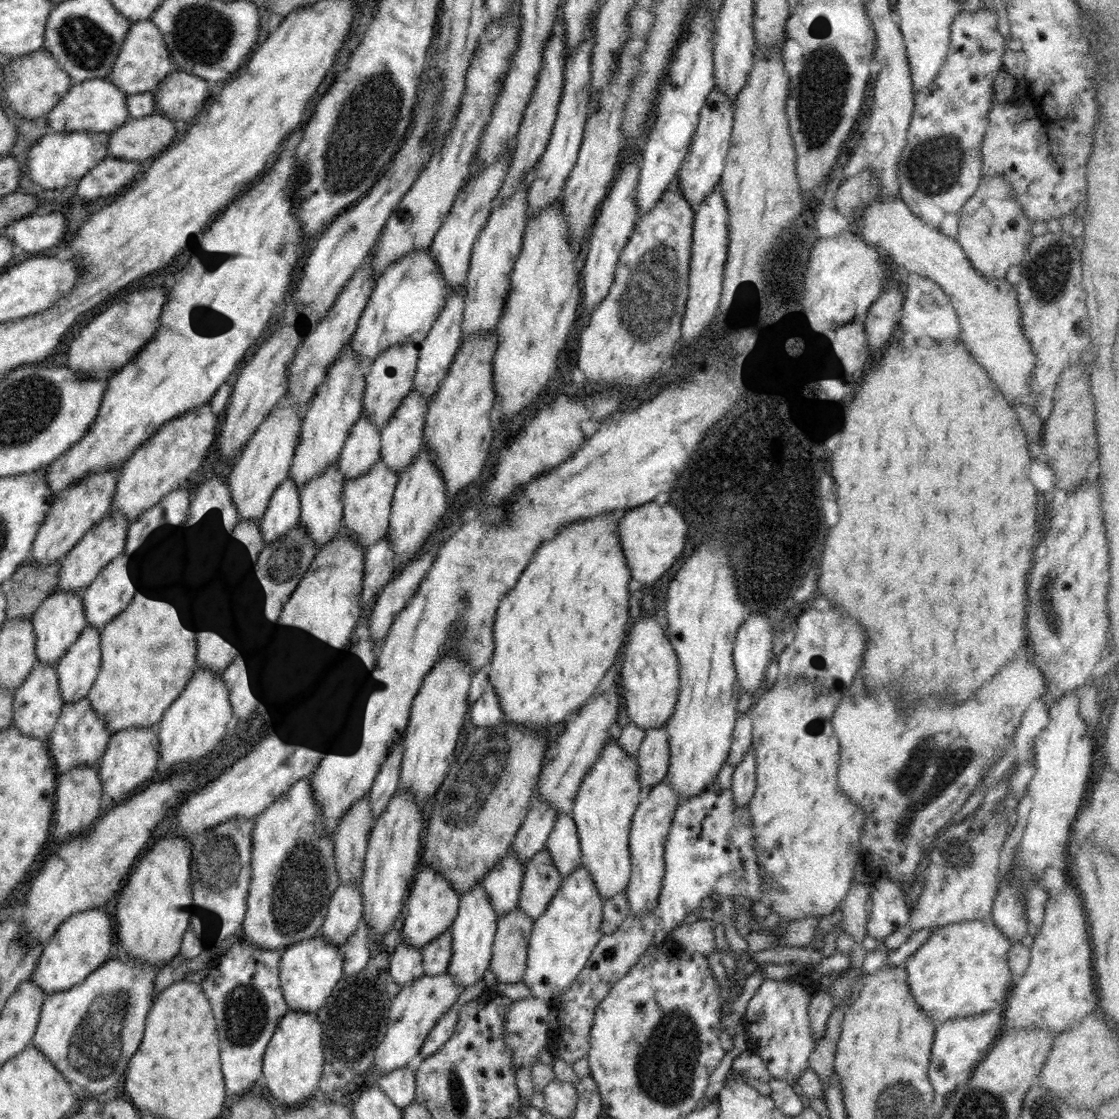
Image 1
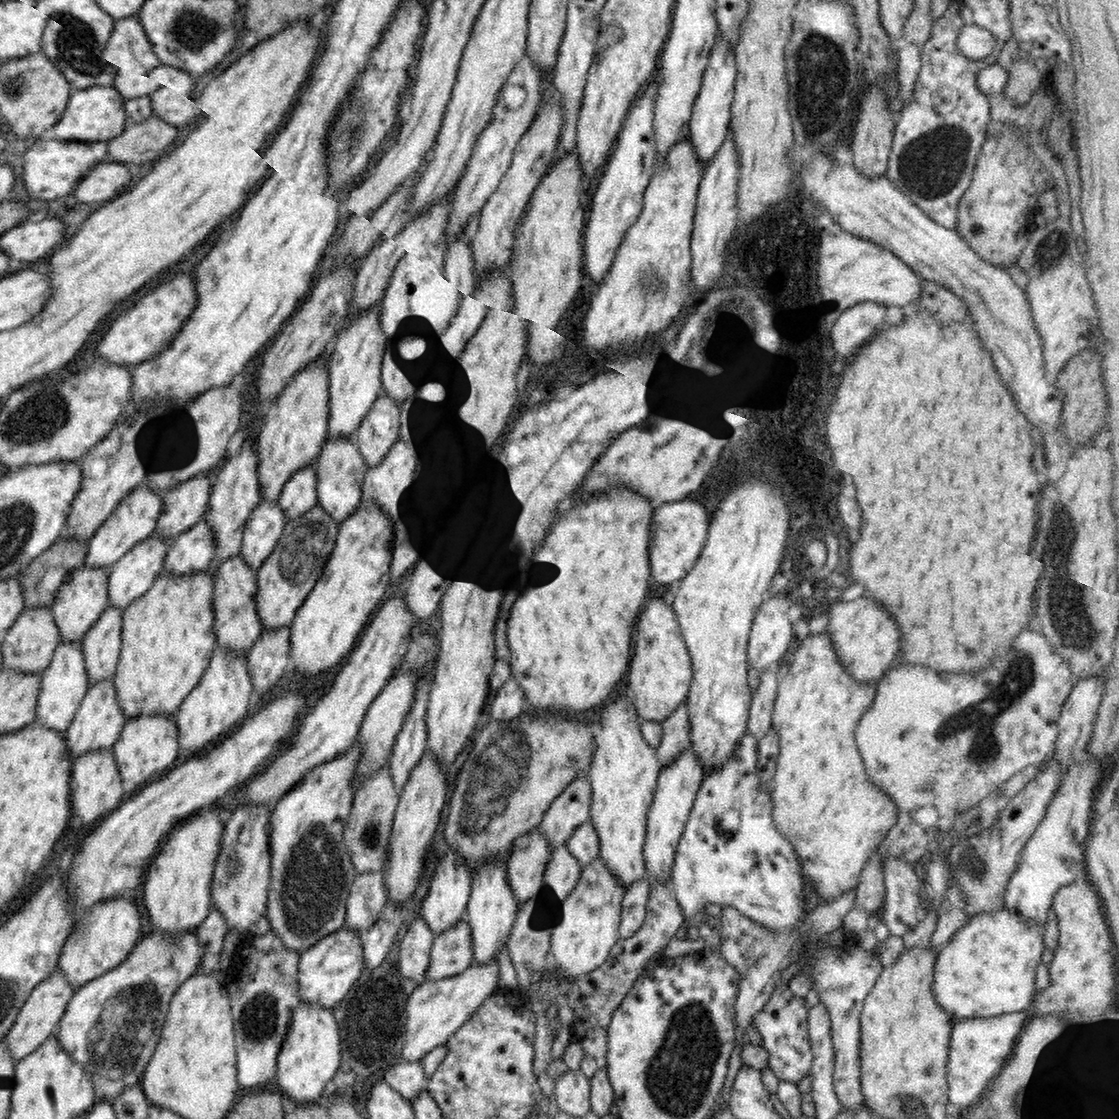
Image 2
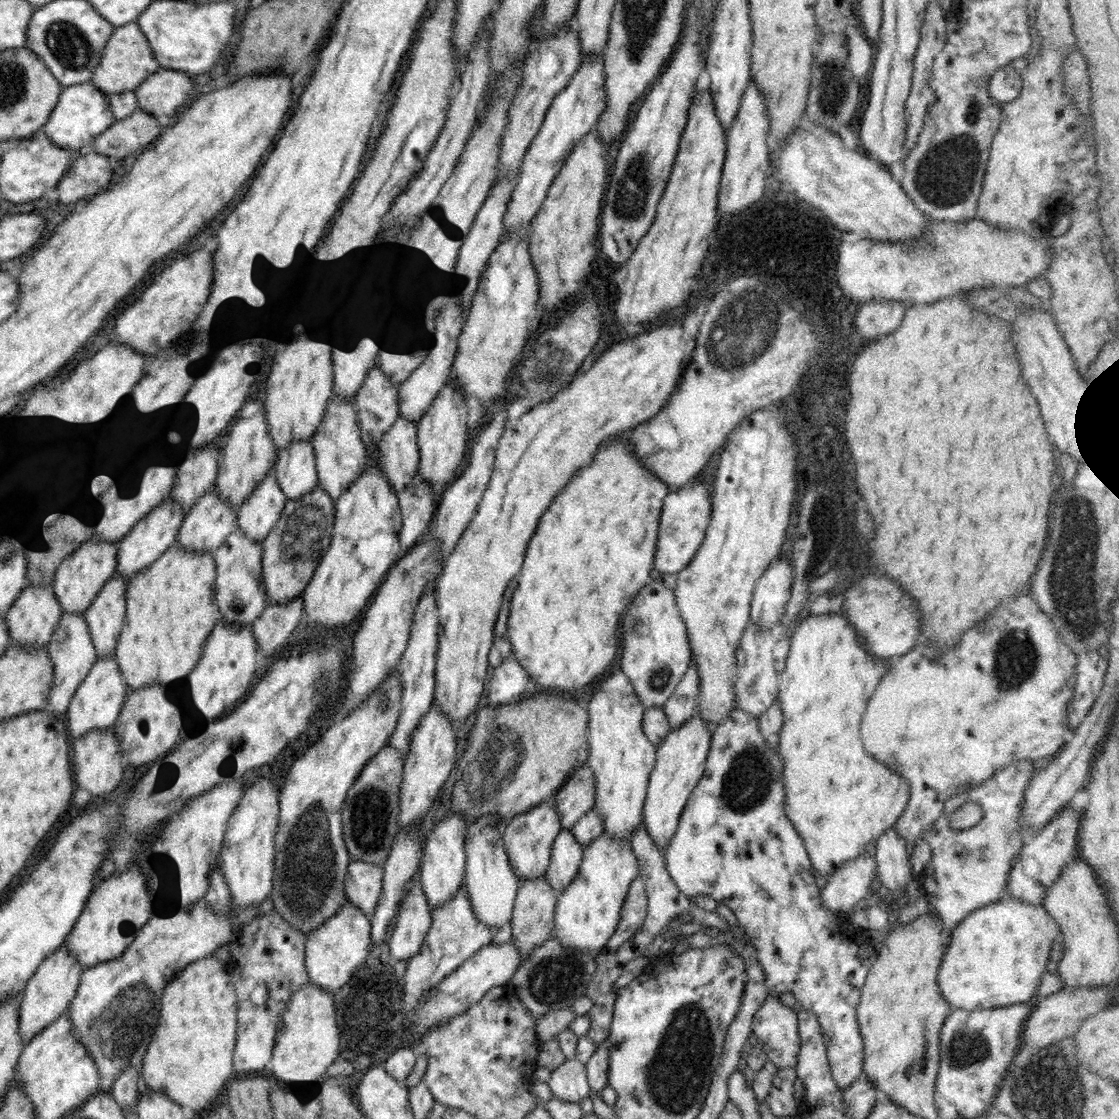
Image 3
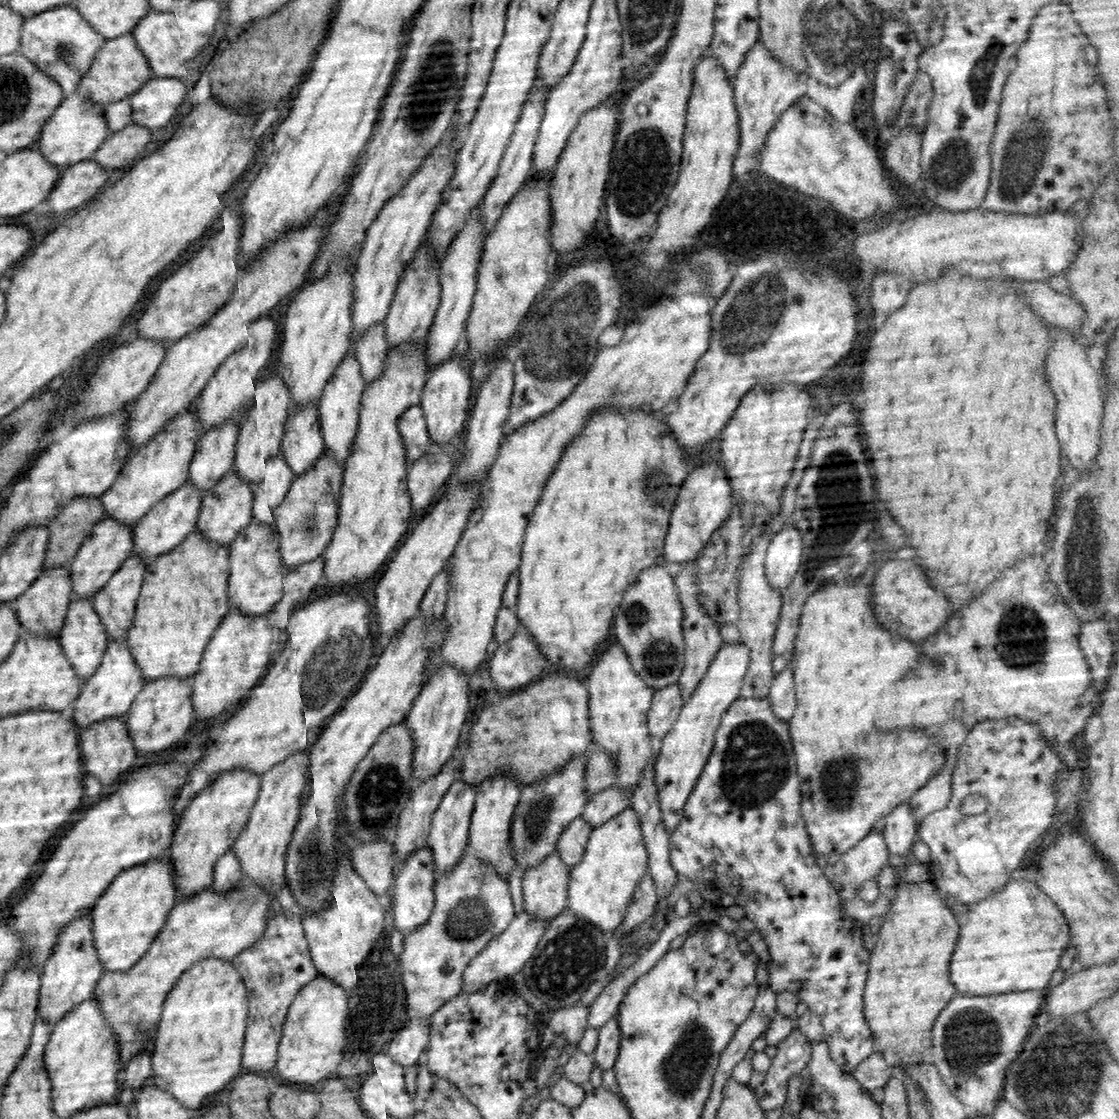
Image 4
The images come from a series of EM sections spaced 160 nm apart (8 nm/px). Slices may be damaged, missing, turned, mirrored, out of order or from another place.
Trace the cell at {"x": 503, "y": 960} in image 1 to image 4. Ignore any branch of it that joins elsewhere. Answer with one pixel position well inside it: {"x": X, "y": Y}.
{"x": 544, "y": 887}

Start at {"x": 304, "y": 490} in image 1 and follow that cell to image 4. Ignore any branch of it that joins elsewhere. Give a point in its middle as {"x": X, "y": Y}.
{"x": 338, "y": 410}

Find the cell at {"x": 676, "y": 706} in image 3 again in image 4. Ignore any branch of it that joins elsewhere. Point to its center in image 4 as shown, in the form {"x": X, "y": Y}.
{"x": 702, "y": 638}

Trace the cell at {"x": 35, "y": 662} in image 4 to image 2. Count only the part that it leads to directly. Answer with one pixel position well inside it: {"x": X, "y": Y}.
{"x": 10, "y": 703}

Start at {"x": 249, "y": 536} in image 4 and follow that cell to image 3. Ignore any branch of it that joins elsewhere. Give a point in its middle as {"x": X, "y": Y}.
{"x": 241, "y": 596}

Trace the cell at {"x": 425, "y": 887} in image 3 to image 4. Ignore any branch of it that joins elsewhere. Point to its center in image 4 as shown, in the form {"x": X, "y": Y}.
{"x": 448, "y": 836}

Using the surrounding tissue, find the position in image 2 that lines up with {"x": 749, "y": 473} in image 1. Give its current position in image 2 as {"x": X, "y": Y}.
{"x": 758, "y": 478}

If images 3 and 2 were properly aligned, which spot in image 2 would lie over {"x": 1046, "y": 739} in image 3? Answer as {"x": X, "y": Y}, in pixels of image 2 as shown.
{"x": 1055, "y": 744}

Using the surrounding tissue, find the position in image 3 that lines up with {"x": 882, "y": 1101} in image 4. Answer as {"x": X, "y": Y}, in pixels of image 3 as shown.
{"x": 884, "y": 1109}

